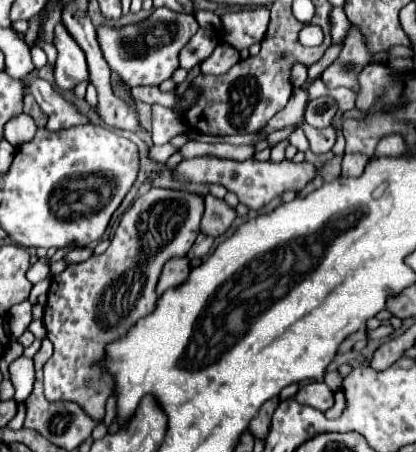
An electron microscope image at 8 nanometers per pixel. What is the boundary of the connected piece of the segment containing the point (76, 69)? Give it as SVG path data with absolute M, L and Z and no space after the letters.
M58 23L54 31L54 45L58 49L58 61L54 69L54 83L60 91L70 91L82 81L90 81L88 65L84 59L84 51L80 51L78 43L72 43L64 25Z

